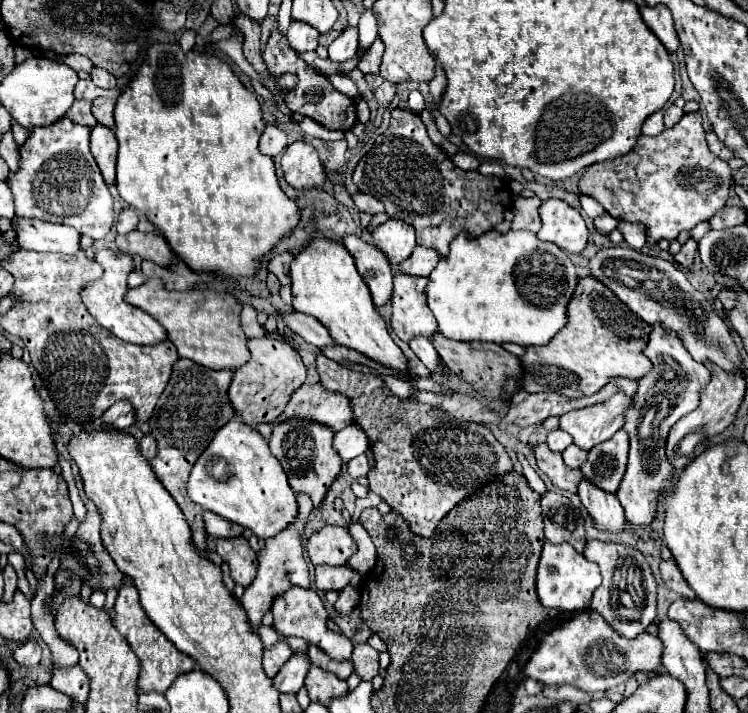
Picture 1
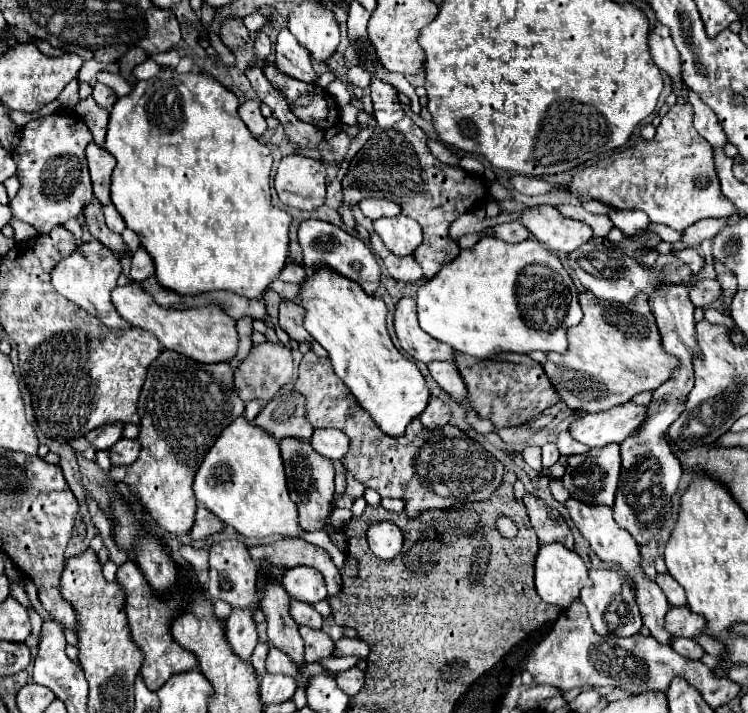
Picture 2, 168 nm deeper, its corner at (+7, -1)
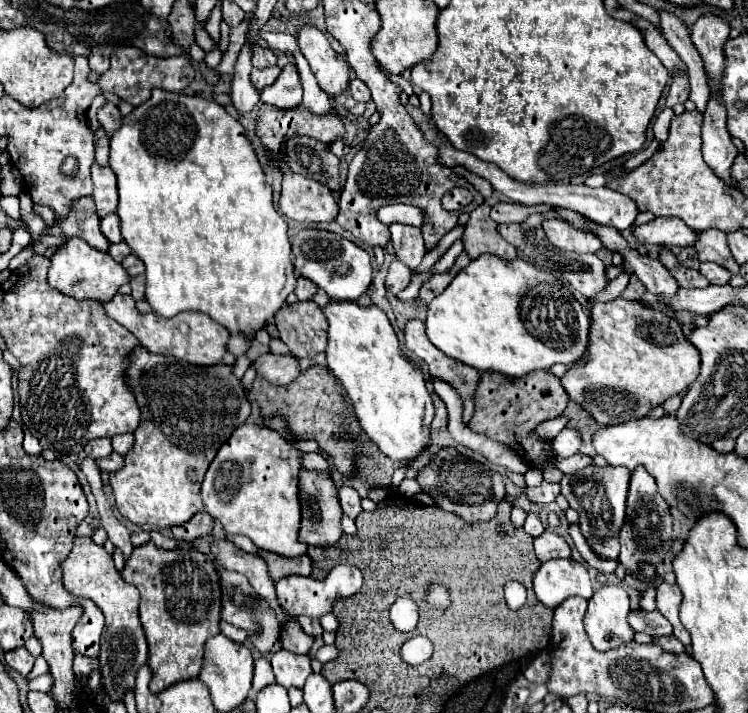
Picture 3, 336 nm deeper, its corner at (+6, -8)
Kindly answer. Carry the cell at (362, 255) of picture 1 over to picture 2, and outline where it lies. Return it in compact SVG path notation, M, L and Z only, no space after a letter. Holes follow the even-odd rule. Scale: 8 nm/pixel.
M307 219L299 227L299 245L303 249L303 263L305 267L319 267L319 265L329 265L343 277L359 283L367 295L375 295L379 283L381 283L381 269L375 261L375 255L371 249L359 241L357 237L345 233L343 229L319 221L319 219Z

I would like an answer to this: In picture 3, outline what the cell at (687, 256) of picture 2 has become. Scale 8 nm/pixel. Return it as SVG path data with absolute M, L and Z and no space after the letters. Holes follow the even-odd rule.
M702 262L702 264L700 264L700 272L702 272L712 284L720 284L720 286L728 284L730 278L732 278L732 274L730 274L726 268L722 268L722 266L714 264L714 262Z

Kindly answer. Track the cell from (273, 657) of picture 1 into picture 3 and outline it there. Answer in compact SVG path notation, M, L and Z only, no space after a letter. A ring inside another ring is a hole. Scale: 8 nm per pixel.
M278 650L270 656L272 668L274 668L274 676L276 682L284 688L302 688L302 684L306 682L306 678L312 674L310 668L310 658L308 656L298 656L292 654L288 650Z

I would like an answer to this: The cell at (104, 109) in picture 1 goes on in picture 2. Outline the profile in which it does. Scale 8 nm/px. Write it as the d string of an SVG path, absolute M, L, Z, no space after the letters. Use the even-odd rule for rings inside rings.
M87 97L75 105L77 115L87 123L87 127L93 133L93 141L103 147L105 143L105 133L107 133L107 121L109 121L109 111L103 109L93 101L93 97Z

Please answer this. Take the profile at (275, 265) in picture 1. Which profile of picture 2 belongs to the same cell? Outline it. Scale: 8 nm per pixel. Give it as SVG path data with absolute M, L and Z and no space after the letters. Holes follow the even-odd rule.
M287 263L279 275L281 281L289 281L289 283L301 283L309 273L301 267L301 265L295 265L295 263Z

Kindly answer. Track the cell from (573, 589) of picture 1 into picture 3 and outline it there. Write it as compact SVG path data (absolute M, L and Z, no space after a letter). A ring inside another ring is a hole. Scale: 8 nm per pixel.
M556 558L542 564L534 576L534 592L548 608L556 608L570 596L582 596L590 600L594 594L588 570L572 558Z

